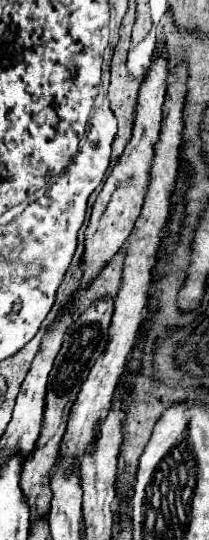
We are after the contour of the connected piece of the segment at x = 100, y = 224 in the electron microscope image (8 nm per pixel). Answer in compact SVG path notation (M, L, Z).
M165 53L163 59L157 59L149 65L147 77L143 87L139 89L139 99L137 99L137 119L133 125L133 137L125 147L125 153L119 157L117 165L113 167L111 175L107 177L103 191L99 193L95 205L93 205L93 215L91 223L85 233L85 267L83 267L83 279L81 287L85 287L97 273L99 269L125 245L147 195L149 179L151 179L151 165L155 157L155 145L159 141L159 127L161 127L161 113L163 113L163 101L165 101L165 91L167 91L167 63L165 63Z

